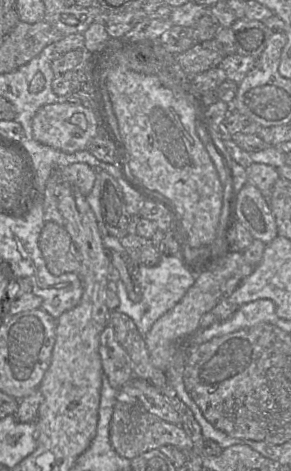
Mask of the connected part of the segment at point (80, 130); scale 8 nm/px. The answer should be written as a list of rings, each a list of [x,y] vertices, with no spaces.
[[[62,100],[45,105],[37,111],[32,120],[33,138],[41,144],[68,154],[88,150],[91,140],[97,135],[99,122],[93,110]]]

